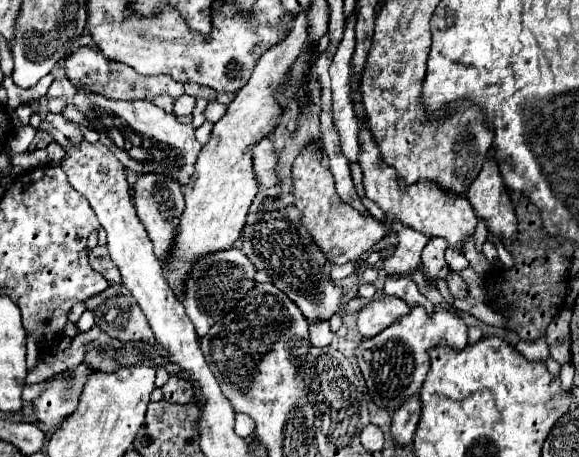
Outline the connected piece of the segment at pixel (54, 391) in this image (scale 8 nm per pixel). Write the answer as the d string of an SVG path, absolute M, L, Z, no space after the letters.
M79 364L73 370L73 378L51 380L47 390L33 400L33 410L37 420L47 426L61 424L61 418L65 418L65 414L71 414L73 408L77 408L77 400L83 390L85 378L89 376L89 370L93 368Z

